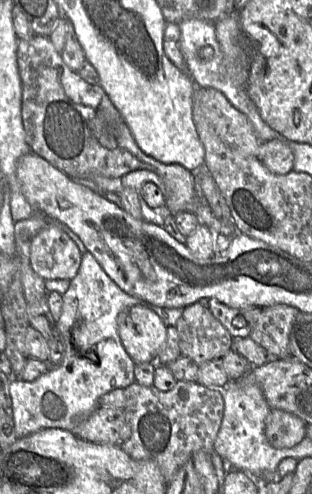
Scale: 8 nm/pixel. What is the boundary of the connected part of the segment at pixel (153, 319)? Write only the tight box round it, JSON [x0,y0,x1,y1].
[117,305,167,363]

